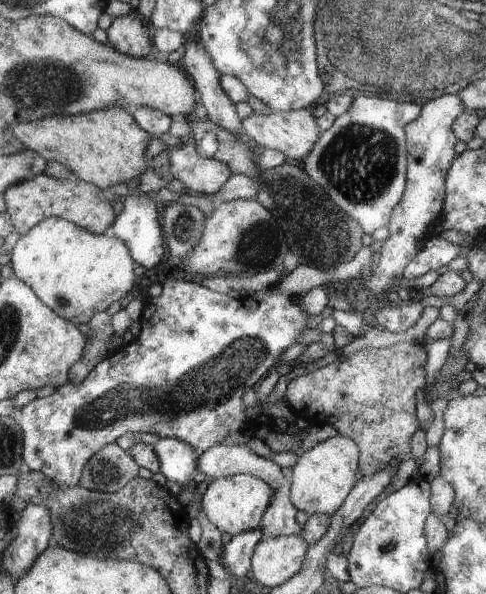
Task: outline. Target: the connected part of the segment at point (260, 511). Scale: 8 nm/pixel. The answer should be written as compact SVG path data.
M236 474L209 481L203 492L203 512L220 531L230 534L231 537L259 529L264 514L272 506L277 493L271 484L250 474Z

